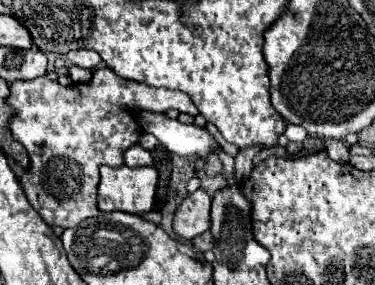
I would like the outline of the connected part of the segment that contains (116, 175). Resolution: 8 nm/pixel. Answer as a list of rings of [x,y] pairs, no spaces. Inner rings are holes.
[[[100,167],[98,185],[98,209],[100,211],[128,211],[148,213],[154,207],[158,173],[154,167],[130,169],[122,167]]]

